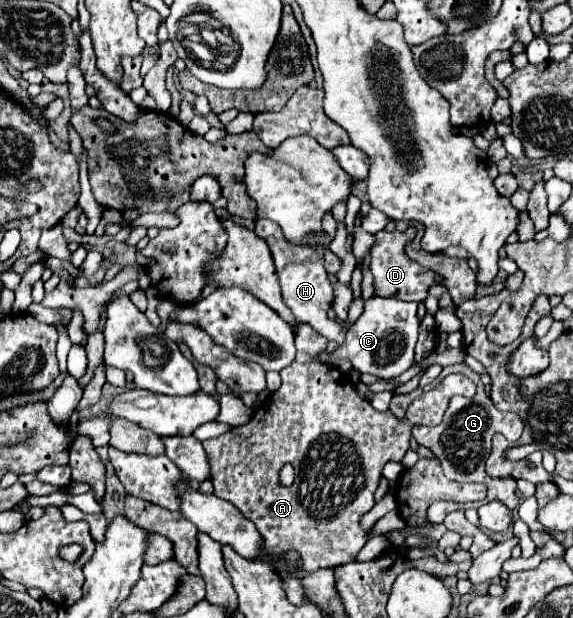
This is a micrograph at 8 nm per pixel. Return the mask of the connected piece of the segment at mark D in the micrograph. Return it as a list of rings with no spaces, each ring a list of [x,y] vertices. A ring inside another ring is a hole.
[[[407,227],[405,231],[379,231],[377,233],[377,245],[371,249],[371,259],[369,259],[369,269],[375,279],[375,295],[381,297],[395,297],[403,301],[415,301],[421,303],[429,295],[429,287],[435,285],[439,279],[443,279],[435,271],[427,271],[421,267],[417,261],[409,259],[405,255],[405,247],[415,239],[415,227]]]

